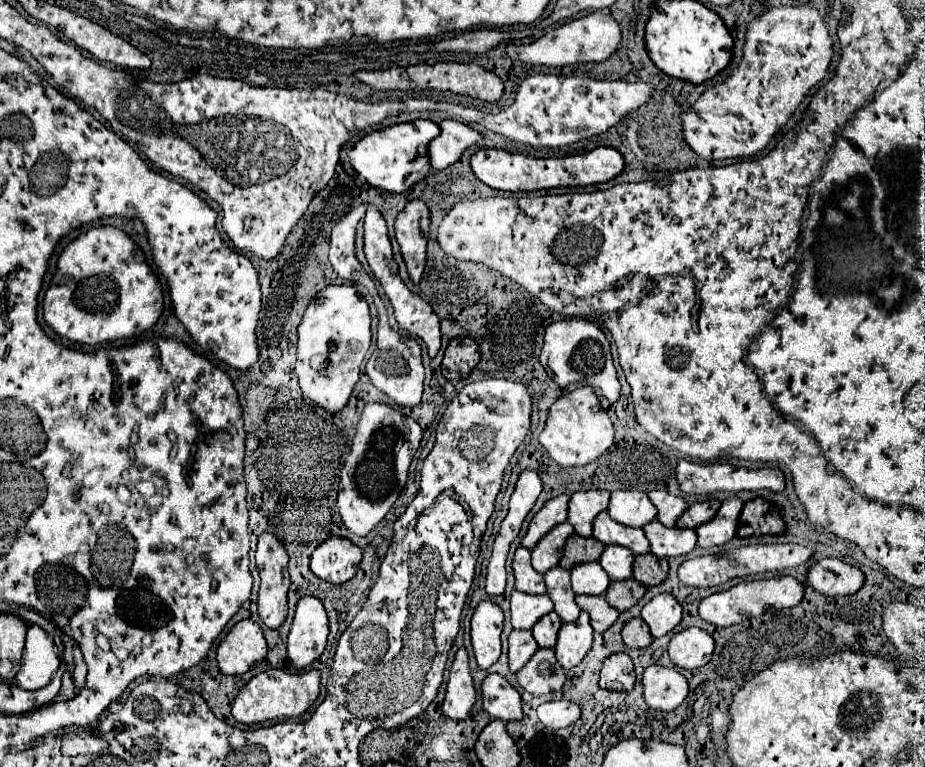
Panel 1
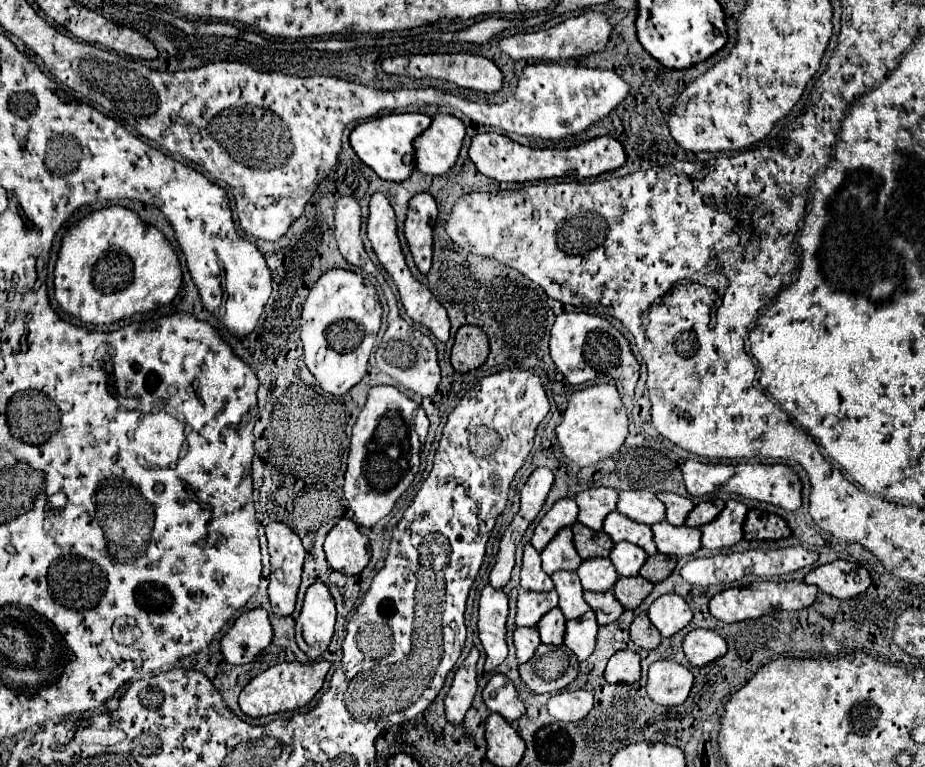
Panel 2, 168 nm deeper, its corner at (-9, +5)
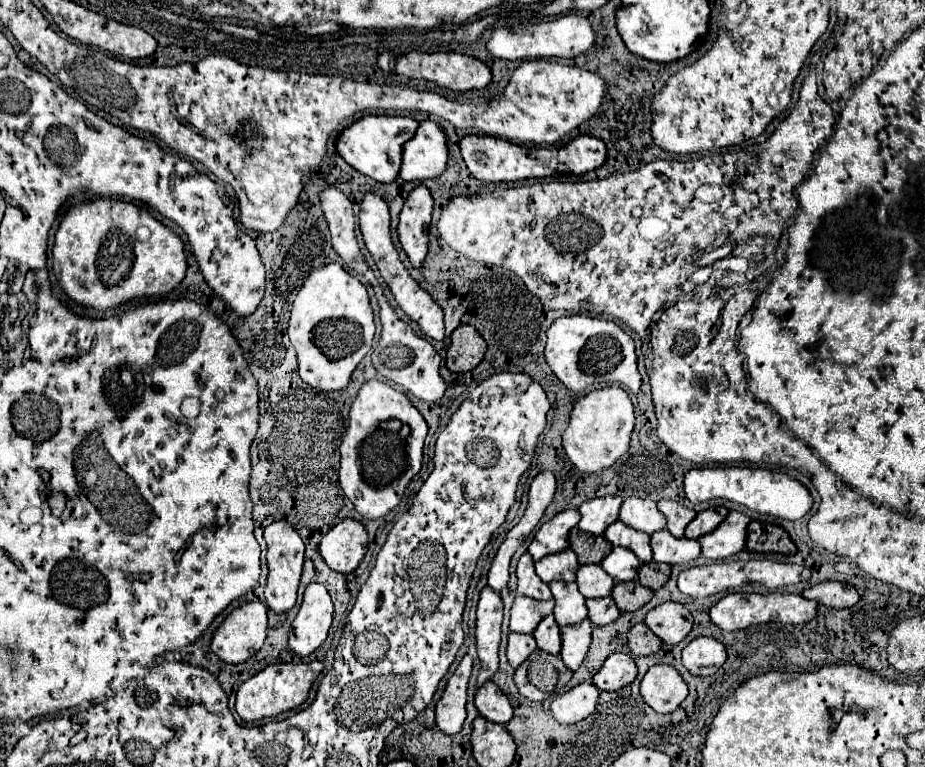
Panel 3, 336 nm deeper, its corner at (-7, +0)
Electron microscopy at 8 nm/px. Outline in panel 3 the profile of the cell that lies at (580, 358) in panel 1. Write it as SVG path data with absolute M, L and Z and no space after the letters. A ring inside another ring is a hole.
M562 316L548 328L546 362L558 380L572 392L582 392L590 384L624 384L634 394L640 390L634 340L614 322L588 316Z

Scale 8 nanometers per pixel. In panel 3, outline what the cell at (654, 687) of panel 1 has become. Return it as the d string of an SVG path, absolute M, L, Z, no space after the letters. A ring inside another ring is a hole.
M658 664L644 674L640 694L652 710L658 714L670 714L688 696L688 686L674 666Z

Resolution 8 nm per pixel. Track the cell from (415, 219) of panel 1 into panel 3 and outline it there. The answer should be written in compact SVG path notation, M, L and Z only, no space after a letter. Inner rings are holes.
M418 184L406 198L398 222L398 240L414 268L420 268L428 254L428 224L434 200L424 184Z

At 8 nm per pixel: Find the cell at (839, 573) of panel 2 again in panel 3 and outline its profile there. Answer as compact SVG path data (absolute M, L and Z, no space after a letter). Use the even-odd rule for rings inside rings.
M824 582L818 586L806 588L802 596L836 610L852 608L860 600L860 594L850 584L840 584L840 582Z

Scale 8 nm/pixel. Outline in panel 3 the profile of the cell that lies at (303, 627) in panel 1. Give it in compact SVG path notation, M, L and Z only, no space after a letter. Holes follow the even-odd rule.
M308 584L298 616L292 622L290 648L298 656L310 656L328 636L332 624L332 600L322 584Z

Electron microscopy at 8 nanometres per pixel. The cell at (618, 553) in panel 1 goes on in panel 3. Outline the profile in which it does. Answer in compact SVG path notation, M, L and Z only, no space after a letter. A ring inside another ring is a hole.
M612 548L612 552L602 562L602 568L614 578L614 582L634 580L638 574L638 566L638 558L626 548Z

